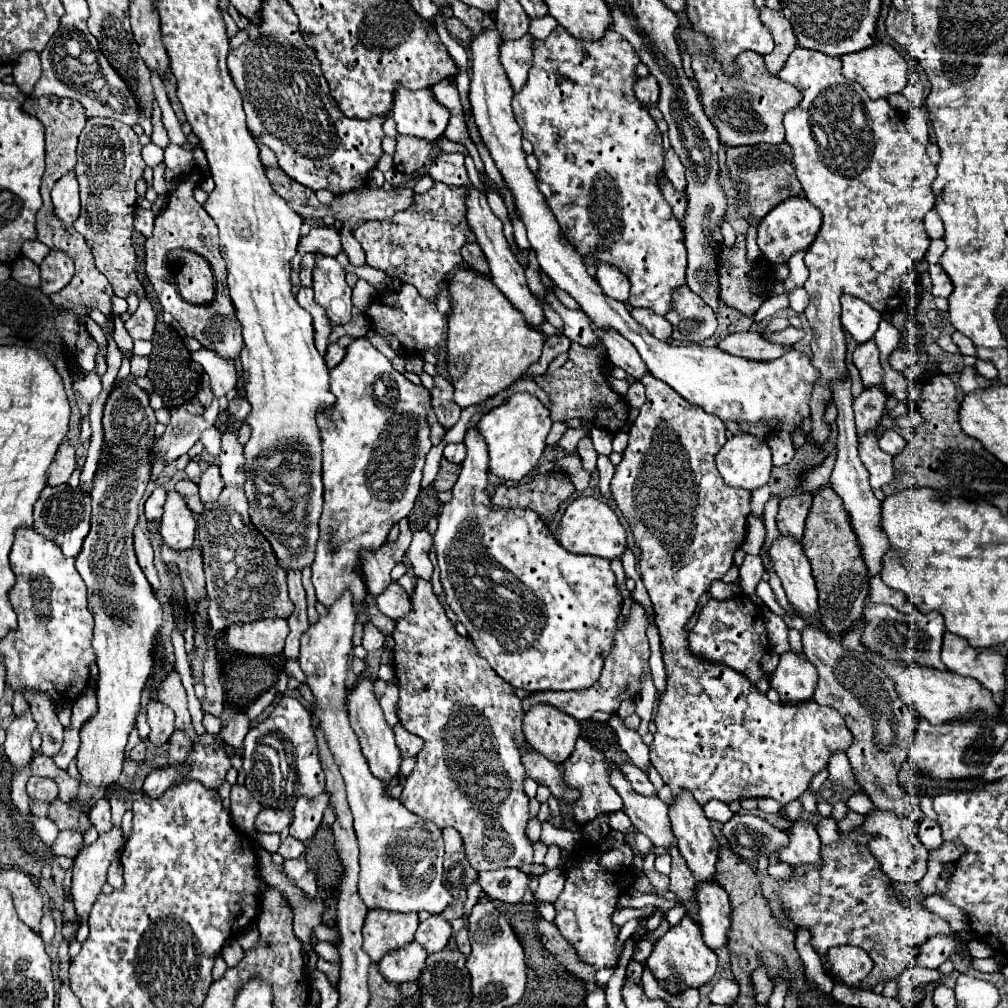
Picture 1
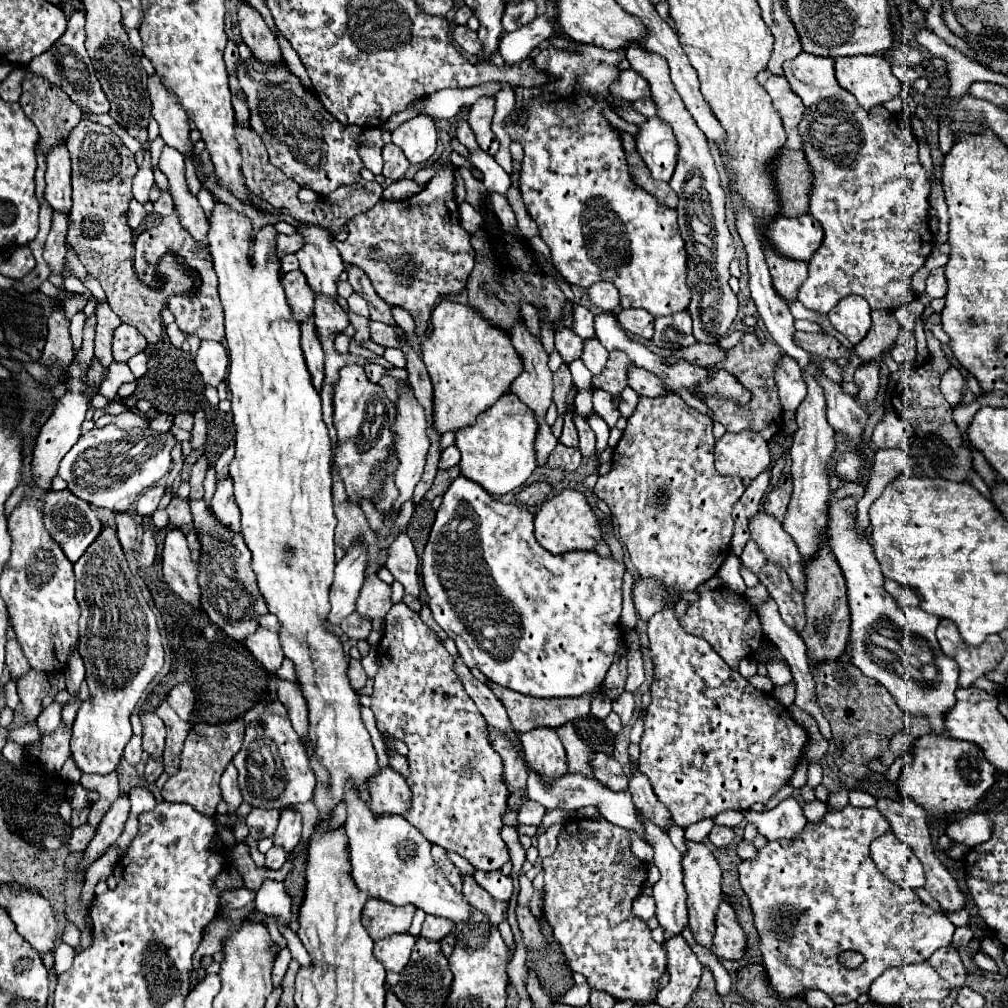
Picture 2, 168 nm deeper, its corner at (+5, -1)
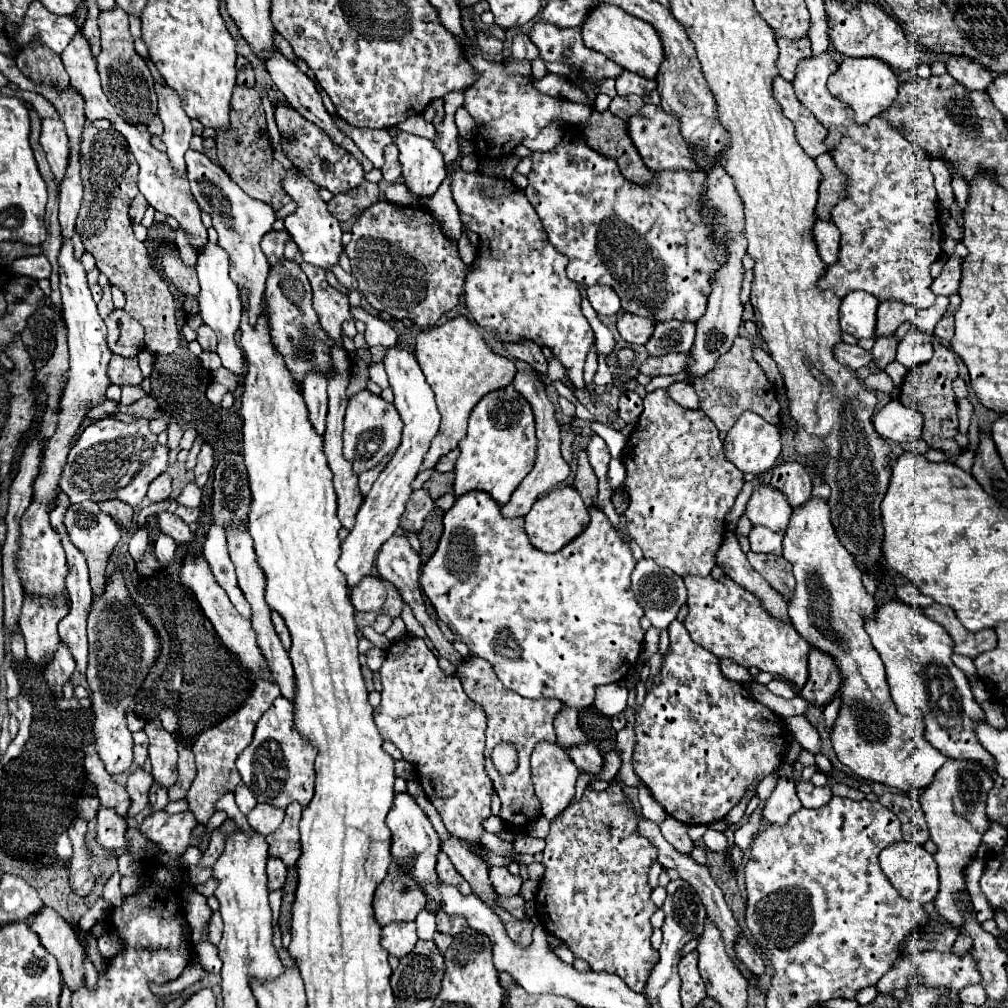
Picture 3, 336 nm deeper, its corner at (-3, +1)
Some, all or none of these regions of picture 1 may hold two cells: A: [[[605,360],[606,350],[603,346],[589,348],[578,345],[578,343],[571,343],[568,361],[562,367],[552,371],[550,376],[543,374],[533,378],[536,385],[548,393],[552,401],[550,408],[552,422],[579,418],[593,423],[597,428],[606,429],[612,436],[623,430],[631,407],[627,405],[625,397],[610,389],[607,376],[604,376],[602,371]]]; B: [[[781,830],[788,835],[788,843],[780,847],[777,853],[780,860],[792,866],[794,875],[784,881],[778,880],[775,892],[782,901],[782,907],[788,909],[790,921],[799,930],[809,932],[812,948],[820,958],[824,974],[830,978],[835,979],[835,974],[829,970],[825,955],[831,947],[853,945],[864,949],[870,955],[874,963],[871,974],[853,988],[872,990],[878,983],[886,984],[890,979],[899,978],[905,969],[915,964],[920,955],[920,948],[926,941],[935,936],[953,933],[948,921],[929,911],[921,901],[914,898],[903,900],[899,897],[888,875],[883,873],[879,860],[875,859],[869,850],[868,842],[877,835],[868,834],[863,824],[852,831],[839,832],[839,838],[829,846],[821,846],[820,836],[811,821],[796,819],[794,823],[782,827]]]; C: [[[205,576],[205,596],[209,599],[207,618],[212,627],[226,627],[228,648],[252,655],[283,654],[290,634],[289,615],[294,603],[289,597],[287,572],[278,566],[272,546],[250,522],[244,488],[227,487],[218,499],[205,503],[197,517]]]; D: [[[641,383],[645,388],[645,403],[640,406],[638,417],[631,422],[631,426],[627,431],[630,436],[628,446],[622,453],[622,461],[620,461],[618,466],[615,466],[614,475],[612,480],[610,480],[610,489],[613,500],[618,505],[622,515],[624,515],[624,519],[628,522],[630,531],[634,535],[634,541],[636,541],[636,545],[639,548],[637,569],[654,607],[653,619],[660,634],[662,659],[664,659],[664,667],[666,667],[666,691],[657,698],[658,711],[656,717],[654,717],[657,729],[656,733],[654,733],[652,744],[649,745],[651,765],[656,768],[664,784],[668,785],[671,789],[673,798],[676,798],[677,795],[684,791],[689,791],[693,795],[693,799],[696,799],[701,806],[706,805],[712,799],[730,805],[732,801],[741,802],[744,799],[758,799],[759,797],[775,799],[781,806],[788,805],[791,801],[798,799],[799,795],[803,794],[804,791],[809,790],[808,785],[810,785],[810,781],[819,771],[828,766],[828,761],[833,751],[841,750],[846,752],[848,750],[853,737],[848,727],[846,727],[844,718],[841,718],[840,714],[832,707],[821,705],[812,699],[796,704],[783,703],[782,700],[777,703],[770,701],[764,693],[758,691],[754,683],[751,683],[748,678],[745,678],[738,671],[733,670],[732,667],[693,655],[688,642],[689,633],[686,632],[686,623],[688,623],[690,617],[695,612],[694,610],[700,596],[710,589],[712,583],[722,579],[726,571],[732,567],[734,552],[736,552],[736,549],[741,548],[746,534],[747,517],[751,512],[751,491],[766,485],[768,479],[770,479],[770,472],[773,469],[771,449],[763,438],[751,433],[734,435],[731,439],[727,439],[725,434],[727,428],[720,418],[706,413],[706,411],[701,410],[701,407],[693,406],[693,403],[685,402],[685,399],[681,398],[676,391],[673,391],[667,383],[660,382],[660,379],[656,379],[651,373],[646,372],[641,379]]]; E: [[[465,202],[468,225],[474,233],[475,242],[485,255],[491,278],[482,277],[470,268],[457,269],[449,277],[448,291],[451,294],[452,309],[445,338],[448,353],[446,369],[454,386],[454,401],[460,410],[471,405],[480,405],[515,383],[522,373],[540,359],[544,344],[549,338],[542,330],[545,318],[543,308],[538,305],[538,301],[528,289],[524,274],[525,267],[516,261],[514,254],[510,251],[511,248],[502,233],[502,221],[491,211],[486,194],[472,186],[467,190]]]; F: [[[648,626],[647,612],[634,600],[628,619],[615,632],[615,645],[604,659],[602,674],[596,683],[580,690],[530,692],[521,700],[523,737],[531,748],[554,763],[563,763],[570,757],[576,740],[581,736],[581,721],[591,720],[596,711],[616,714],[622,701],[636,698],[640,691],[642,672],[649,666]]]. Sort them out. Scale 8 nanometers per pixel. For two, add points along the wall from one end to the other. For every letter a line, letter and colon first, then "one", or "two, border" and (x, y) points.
A: one
B: two, border (821, 846), (819, 850), (822, 858), (821, 865), (792, 866)
C: two, border (287, 620), (280, 617), (267, 617), (243, 624), (230, 624), (226, 627)
D: two, border (727, 439), (714, 456), (715, 467), (720, 477), (729, 486), (739, 486), (750, 491)
E: two, border (491, 278), (493, 284), (505, 298), (520, 311), (525, 322), (537, 330), (545, 341)
F: two, border (523, 714), (534, 704), (543, 702), (555, 706), (579, 722)

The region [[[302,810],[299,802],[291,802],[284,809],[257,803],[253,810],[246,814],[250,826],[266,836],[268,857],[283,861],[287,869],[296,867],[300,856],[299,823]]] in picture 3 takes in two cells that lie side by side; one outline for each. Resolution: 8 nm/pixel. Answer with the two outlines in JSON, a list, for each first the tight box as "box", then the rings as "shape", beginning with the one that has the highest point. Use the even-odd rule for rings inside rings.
[{"box":[266,802,303,869],"shape":[[[291,802],[284,808],[284,820],[279,828],[266,836],[269,846],[268,857],[283,861],[284,866],[289,869],[296,867],[300,856],[300,818],[303,807],[299,802]]]},{"box":[246,803,284,836],"shape":[[[257,803],[253,810],[246,814],[247,822],[256,832],[264,836],[275,832],[284,820],[284,809],[271,804]]]}]

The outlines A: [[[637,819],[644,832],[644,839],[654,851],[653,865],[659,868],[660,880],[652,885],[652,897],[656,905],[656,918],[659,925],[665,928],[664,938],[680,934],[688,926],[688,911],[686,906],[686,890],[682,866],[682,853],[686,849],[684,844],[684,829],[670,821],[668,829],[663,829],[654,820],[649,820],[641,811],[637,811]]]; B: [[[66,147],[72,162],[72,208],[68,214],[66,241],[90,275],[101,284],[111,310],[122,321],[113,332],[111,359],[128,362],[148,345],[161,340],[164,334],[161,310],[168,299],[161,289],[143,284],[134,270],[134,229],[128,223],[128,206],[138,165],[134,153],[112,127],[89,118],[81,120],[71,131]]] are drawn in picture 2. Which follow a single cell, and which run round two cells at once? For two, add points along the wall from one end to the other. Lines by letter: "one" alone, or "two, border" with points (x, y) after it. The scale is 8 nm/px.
A: two, border (667, 830), (670, 841), (682, 852)
B: two, border (122, 323), (126, 322), (134, 325), (148, 344)

